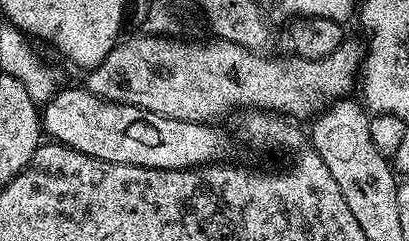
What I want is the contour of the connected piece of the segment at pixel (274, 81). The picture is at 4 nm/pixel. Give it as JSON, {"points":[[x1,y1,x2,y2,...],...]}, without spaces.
{"points":[[139,34,121,39,102,58,98,67,87,73,86,87,94,96,110,103,129,104,166,118,181,119,184,122,211,125,220,122,223,116,231,114,235,108,243,110,263,110,283,114,304,122,315,118,336,100,343,100,348,92,357,87,358,77,364,63,365,49,352,38,346,38,326,58,321,60,275,60,272,54,250,51,246,46,238,46,229,40,168,40,164,34]]}

